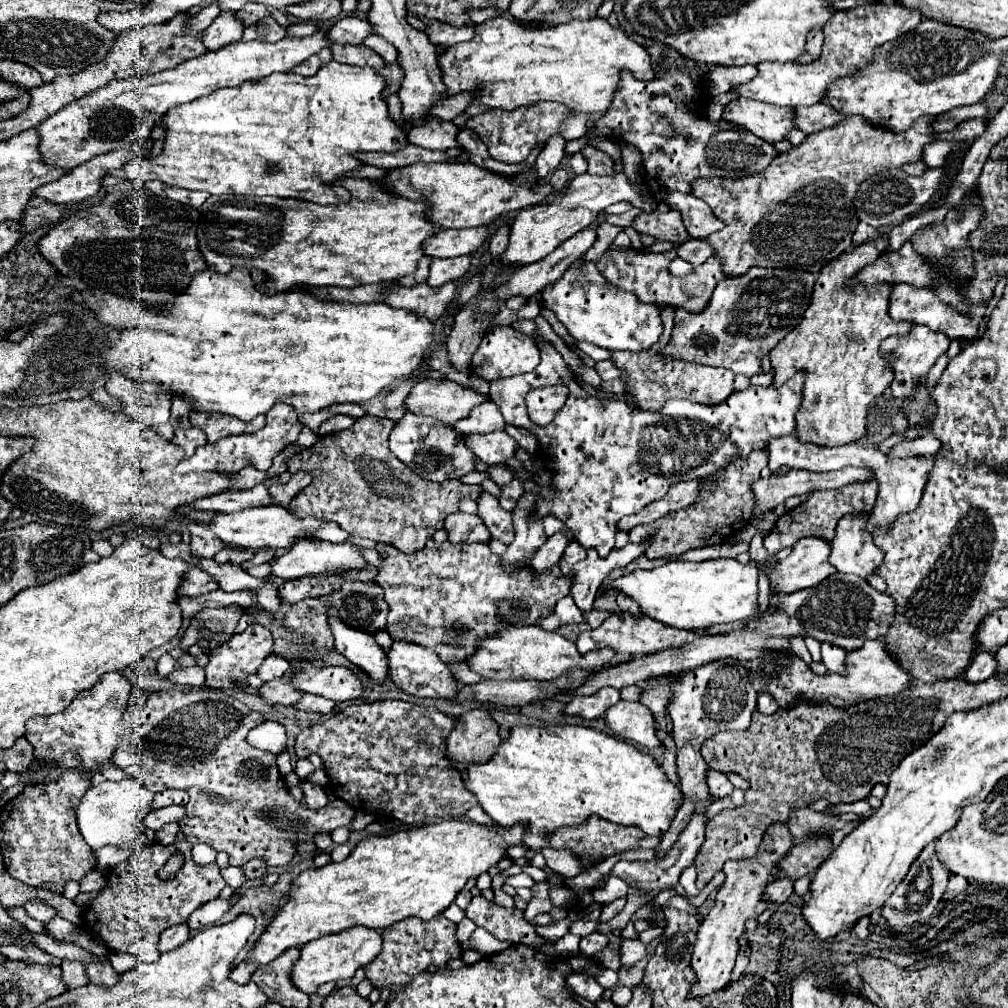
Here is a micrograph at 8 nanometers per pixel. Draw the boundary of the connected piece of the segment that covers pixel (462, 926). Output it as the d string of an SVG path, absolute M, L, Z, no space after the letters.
M465 917L460 923L457 924L456 937L458 942L462 943L468 940L476 928L477 926L474 922Z

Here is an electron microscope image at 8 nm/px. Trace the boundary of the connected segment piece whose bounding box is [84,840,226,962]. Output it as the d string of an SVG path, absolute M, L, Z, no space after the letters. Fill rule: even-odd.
M178 840L178 846L160 846L152 844L146 850L136 852L128 860L116 864L108 876L108 884L100 890L100 894L90 902L84 914L86 928L100 934L108 948L128 952L136 956L138 962L154 962L158 952L160 934L176 924L184 924L188 916L202 904L216 900L220 890L226 886L220 868L216 862L200 866L192 860L190 842ZM174 850L184 852L184 866L176 874L174 880L160 880L156 870L160 870Z

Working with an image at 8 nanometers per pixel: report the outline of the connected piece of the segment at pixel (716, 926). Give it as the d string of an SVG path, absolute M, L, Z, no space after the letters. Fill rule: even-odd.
M774 824L766 830L760 846L758 846L758 854L754 858L748 860L730 860L724 864L724 872L726 872L726 882L722 884L722 888L718 890L716 896L716 904L712 906L712 910L704 916L700 930L698 930L698 940L694 944L692 950L692 970L696 974L696 982L690 988L688 998L700 998L700 996L708 996L712 992L718 992L722 988L728 986L730 982L730 974L738 956L738 938L746 932L744 922L748 918L758 918L764 910L766 910L766 902L762 902L762 894L764 888L768 886L768 882L776 876L778 868L776 864L782 860L782 856L792 848L792 836L786 828L786 824Z

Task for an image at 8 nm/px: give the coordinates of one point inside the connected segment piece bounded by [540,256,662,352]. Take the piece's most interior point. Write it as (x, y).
(592, 310)

